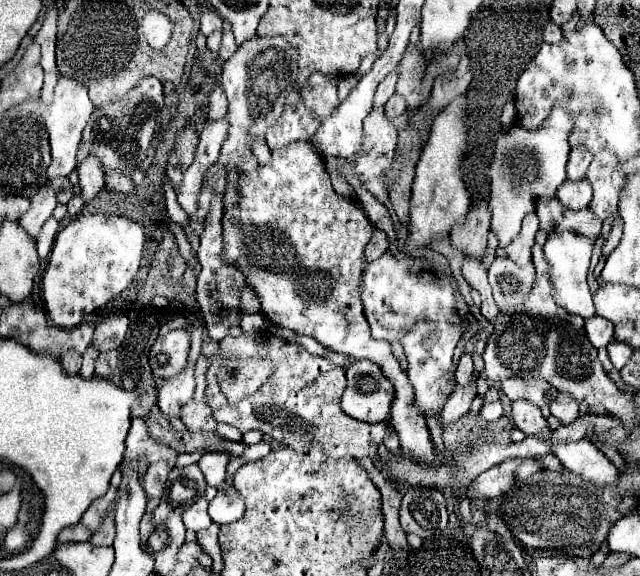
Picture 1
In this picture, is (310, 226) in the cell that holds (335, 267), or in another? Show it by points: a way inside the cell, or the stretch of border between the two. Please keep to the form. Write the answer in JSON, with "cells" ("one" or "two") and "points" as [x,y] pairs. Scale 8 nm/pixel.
{"cells":"one","points":[[327,265],[323,235]]}

